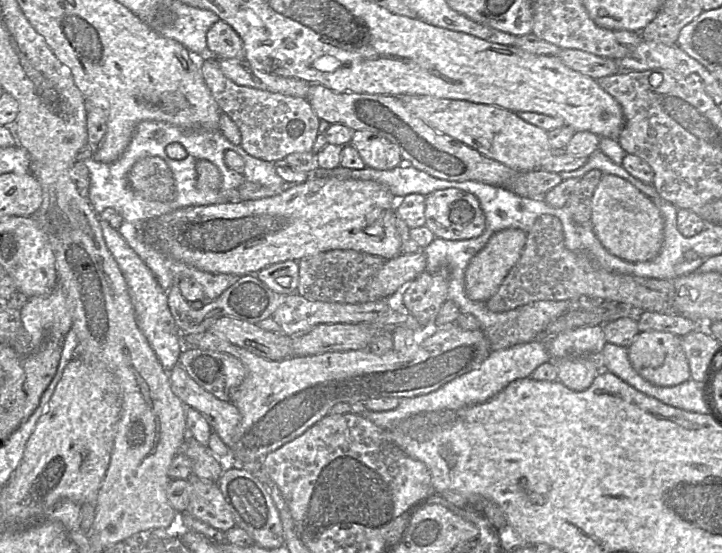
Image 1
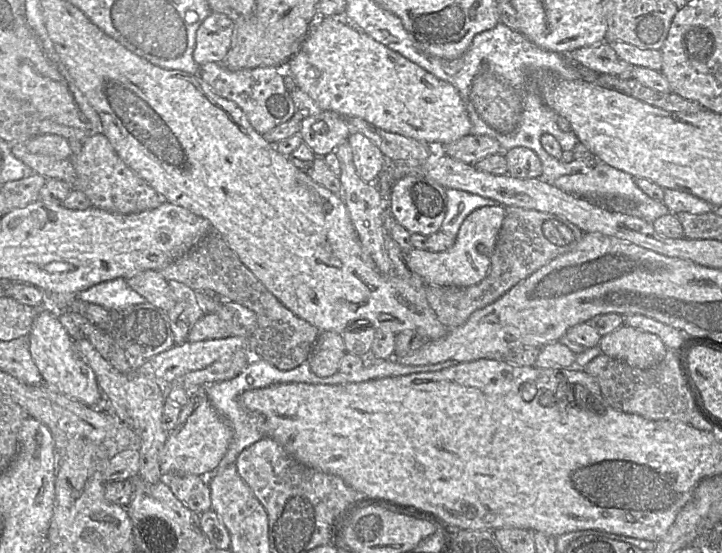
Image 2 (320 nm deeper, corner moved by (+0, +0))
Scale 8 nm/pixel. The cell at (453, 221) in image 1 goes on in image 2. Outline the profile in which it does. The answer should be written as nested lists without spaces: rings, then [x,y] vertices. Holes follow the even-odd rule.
[[[409,175],[399,179],[391,188],[391,213],[397,223],[411,234],[430,236],[439,232],[446,215],[446,189],[422,176]]]

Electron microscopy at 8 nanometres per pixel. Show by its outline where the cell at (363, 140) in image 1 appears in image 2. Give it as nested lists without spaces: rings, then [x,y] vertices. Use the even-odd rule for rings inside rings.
[[[353,131],[348,137],[357,174],[367,183],[375,183],[387,159],[363,133]]]

